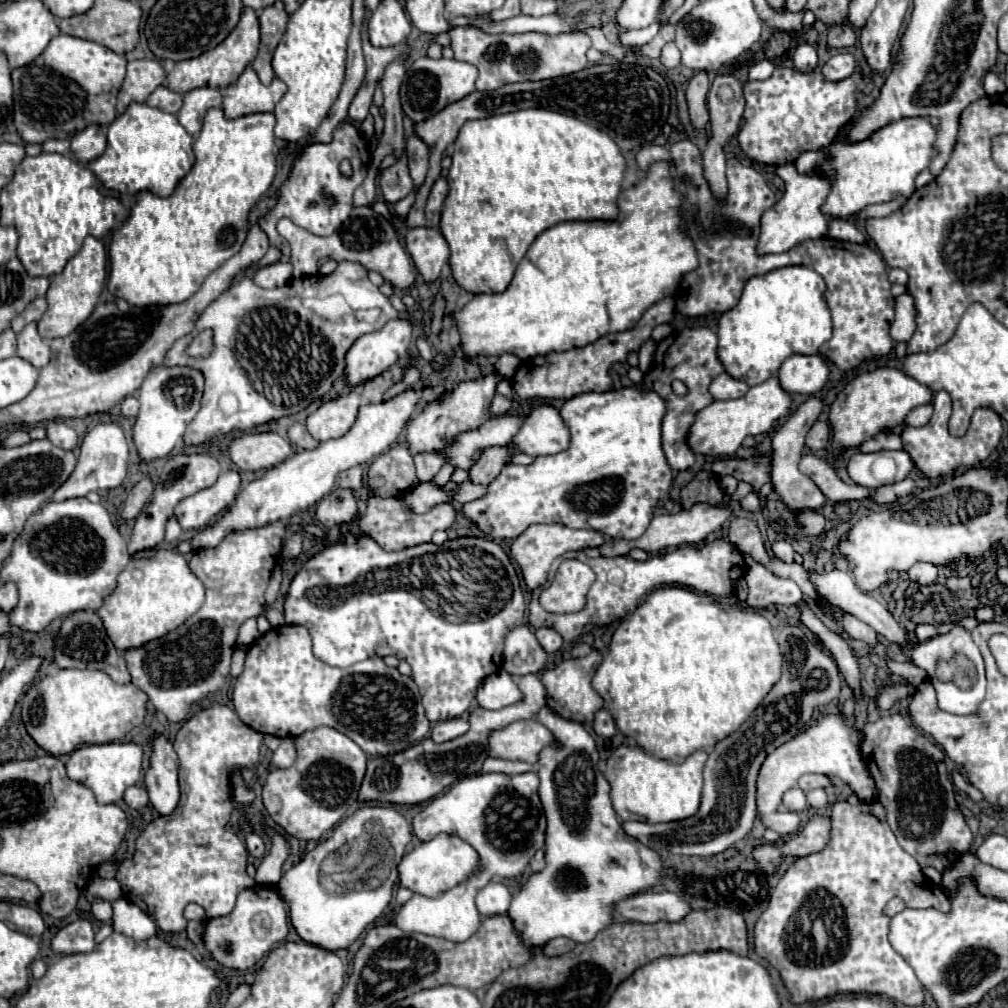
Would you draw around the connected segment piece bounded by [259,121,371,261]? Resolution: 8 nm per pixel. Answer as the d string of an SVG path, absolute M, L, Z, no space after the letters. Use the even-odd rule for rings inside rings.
M345 121L335 129L331 143L305 143L303 147L295 147L291 153L293 153L291 171L283 179L281 187L273 191L273 197L277 199L277 203L269 213L265 213L259 219L259 227L269 237L269 245L279 249L285 261L289 259L289 245L285 245L285 239L277 233L277 221L287 217L295 225L315 235L331 235L349 217L353 209L353 191L367 177L367 169L371 163L369 145L365 139L361 139L359 129L351 121ZM343 159L351 161L351 169L353 169L351 177L339 171L339 163Z

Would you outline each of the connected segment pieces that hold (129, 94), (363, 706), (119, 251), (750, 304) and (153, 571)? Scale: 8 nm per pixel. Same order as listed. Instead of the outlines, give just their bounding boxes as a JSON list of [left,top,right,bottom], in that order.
[[117,59,165,113],[233,625,429,757],[107,107,275,305],[719,265,831,385],[97,549,203,653]]

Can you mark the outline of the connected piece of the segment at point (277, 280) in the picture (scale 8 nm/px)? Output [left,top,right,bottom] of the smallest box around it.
[253,261,291,289]

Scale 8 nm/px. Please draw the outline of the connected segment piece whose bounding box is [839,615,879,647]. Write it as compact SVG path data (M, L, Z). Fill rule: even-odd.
M843 615L839 623L841 623L841 627L843 627L853 639L859 639L859 641L867 643L869 647L875 647L875 645L879 643L879 641L877 641L877 633L875 633L867 623L859 621L857 617L853 617L853 615Z

